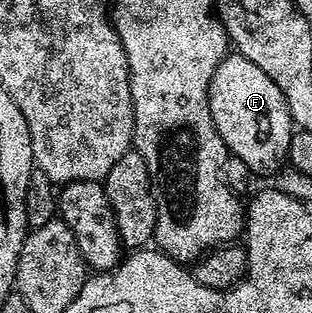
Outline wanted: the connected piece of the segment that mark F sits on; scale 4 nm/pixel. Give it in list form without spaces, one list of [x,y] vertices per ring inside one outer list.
[[[237,52],[227,53],[222,59],[210,81],[210,111],[227,151],[244,160],[251,175],[273,176],[282,169],[292,135],[288,104],[280,88],[276,88],[252,60]]]

